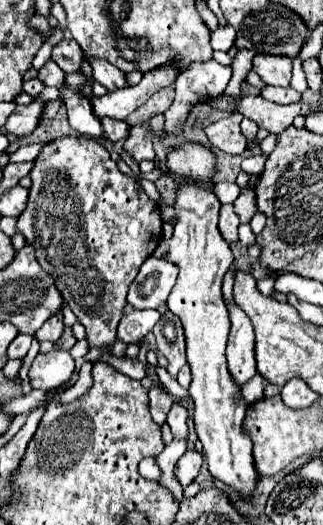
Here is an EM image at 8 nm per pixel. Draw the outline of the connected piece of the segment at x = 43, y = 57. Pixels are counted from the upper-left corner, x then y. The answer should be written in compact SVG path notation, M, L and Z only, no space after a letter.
M53 29L53 31L53 36L42 45L32 61L32 67L36 70L39 70L50 59L53 47L63 38L61 30Z

